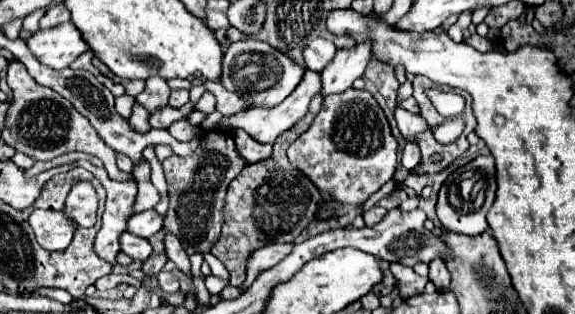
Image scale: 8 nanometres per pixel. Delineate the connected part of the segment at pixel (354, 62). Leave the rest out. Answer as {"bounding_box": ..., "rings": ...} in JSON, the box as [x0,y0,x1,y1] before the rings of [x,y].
{"bounding_box":[321,44,371,96],"rings":[[[357,44],[351,50],[337,50],[335,60],[321,72],[321,96],[341,94],[363,76],[367,62],[371,60],[369,44]]]}

